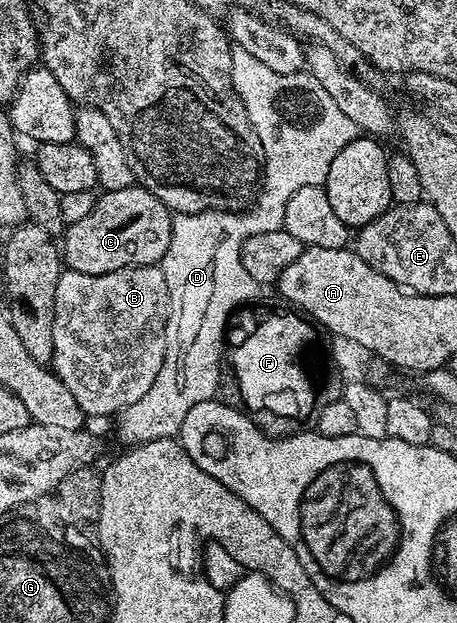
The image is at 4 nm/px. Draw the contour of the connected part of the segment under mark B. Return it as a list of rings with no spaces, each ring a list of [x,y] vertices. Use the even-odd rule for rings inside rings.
[[[134,264],[123,270],[115,270],[107,274],[79,274],[78,272],[62,271],[59,286],[55,286],[55,318],[53,319],[53,362],[52,369],[57,377],[71,390],[75,402],[79,402],[86,417],[110,416],[116,417],[131,402],[139,402],[147,390],[151,390],[151,382],[159,374],[159,366],[163,366],[165,357],[165,327],[169,321],[169,295],[167,294],[167,278],[157,264]]]

